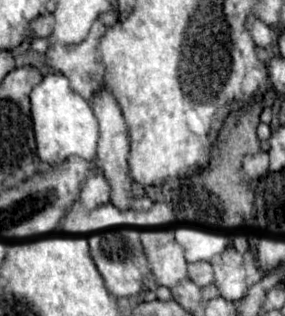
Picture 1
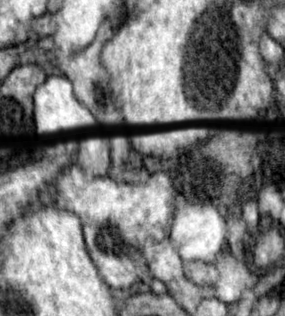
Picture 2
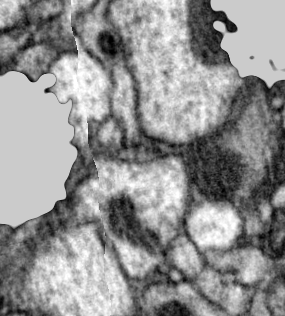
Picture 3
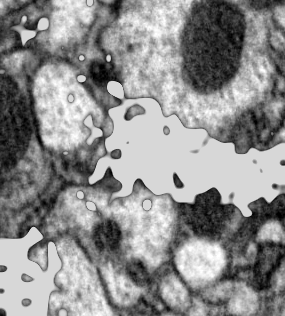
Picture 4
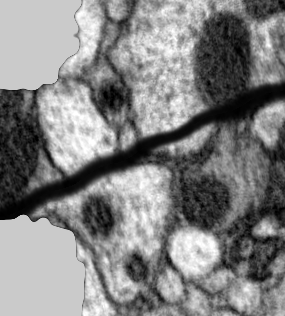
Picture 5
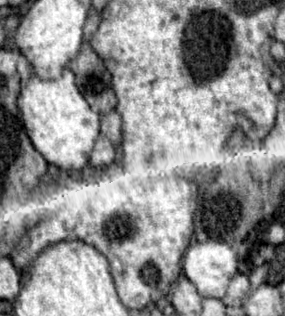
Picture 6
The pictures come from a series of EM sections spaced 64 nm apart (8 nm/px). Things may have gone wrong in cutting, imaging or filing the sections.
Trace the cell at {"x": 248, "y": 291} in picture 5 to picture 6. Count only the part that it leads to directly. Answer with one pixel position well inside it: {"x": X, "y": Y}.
{"x": 265, "y": 304}

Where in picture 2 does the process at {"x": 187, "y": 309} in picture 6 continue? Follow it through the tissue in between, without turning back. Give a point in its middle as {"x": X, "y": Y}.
{"x": 165, "y": 261}

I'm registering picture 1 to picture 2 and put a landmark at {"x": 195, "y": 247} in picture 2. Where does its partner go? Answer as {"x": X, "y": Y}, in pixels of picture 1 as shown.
{"x": 200, "y": 250}

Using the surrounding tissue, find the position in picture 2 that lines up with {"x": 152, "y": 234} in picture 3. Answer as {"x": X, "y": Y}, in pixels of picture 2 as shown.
{"x": 137, "y": 249}

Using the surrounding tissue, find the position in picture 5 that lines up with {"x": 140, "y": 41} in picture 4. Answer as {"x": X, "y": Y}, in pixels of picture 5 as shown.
{"x": 151, "y": 60}

